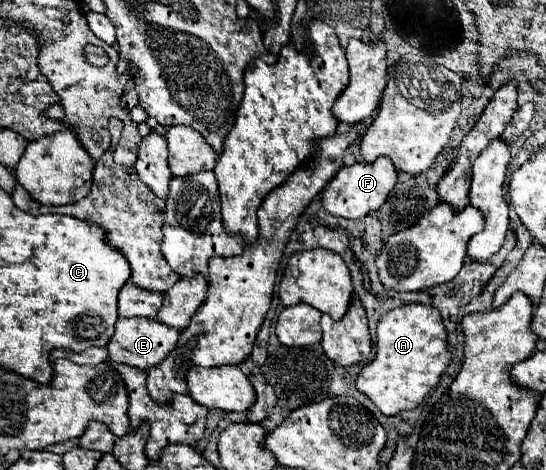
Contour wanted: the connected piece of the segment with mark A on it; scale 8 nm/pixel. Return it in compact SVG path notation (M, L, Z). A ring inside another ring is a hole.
M409 303L385 313L385 317L379 321L377 355L369 365L361 369L357 377L357 389L365 393L381 409L383 415L395 415L405 409L415 409L427 397L427 393L439 383L439 377L445 373L449 363L451 363L451 353L447 347L447 331L439 309L423 303Z

